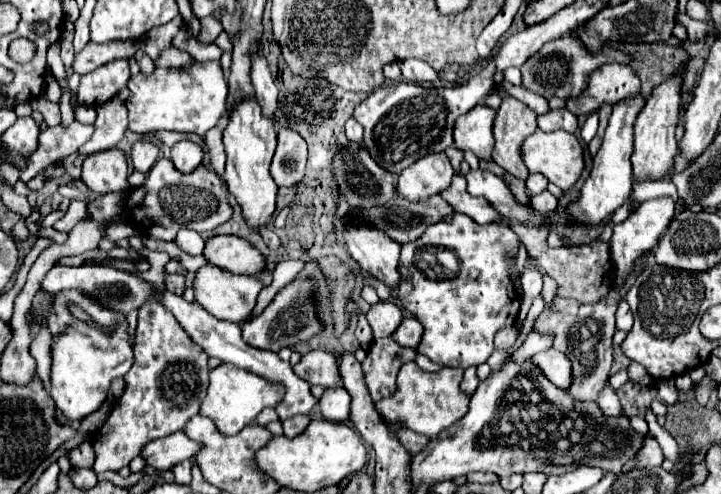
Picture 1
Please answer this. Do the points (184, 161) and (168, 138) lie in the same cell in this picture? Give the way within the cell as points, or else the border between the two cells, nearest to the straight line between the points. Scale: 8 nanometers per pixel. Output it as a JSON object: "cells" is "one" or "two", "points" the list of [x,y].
{"cells":"two","points":[[171,148],[181,140],[195,141],[204,148],[204,160],[202,161],[202,163]]}

